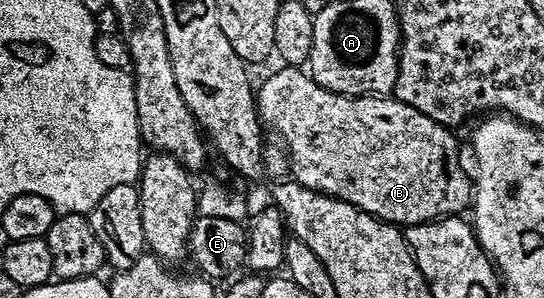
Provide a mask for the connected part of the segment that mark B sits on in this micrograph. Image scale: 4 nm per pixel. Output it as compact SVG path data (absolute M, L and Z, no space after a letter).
M282 65L280 69L275 71L262 86L258 85L256 87L257 117L261 119L268 129L270 126L278 134L274 135L280 139L285 149L289 151L292 181L303 184L320 194L326 194L332 198L343 200L347 204L351 204L355 208L359 208L363 212L381 219L383 222L392 222L398 228L408 228L420 222L435 222L439 218L457 216L470 209L473 196L471 178L470 175L469 178L465 175L465 170L461 167L461 154L457 151L457 138L453 135L456 133L450 127L431 120L431 116L423 116L423 112L411 108L411 104L403 104L398 98L392 96L374 96L372 94L360 96L336 94L334 90L323 88L313 79L313 75L304 69L286 65Z

